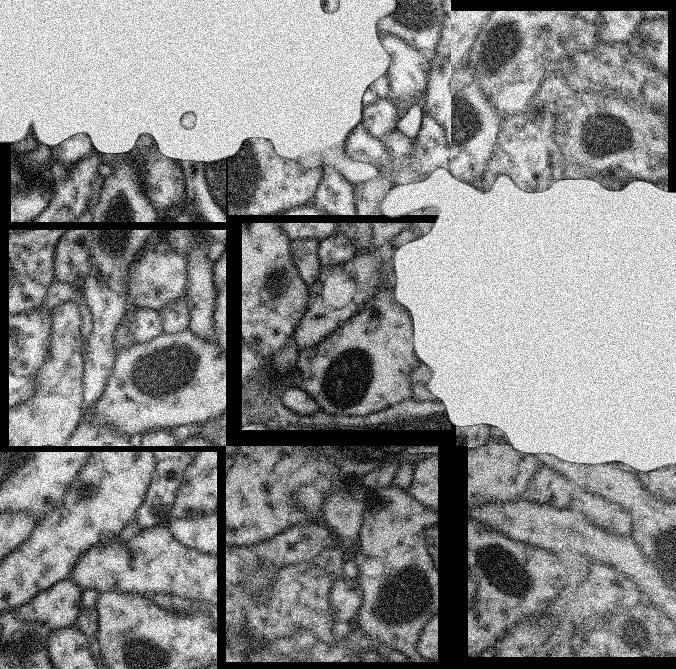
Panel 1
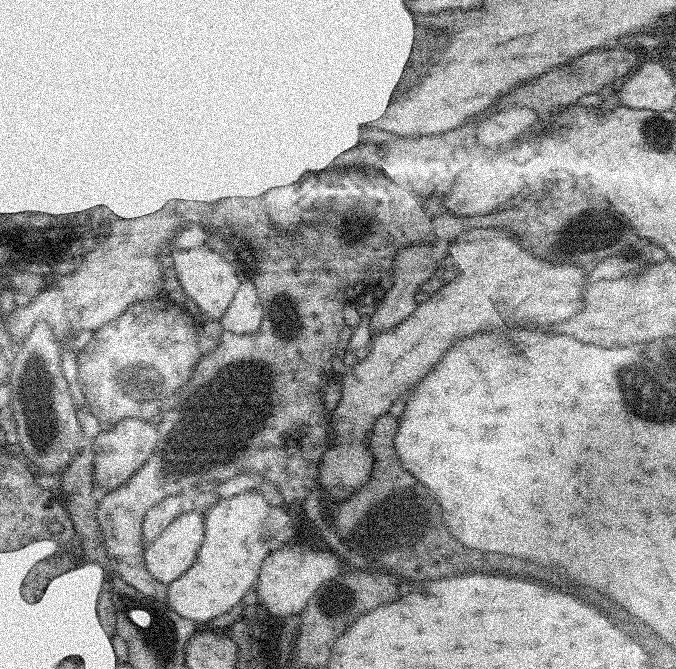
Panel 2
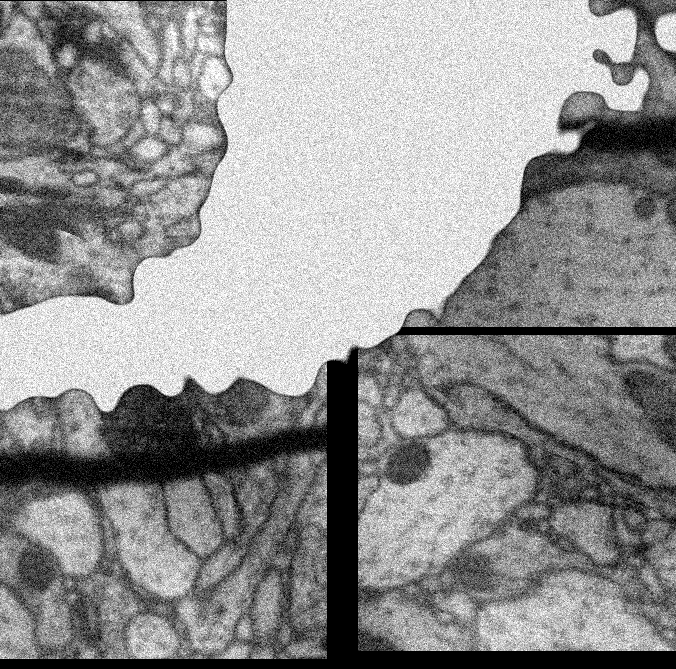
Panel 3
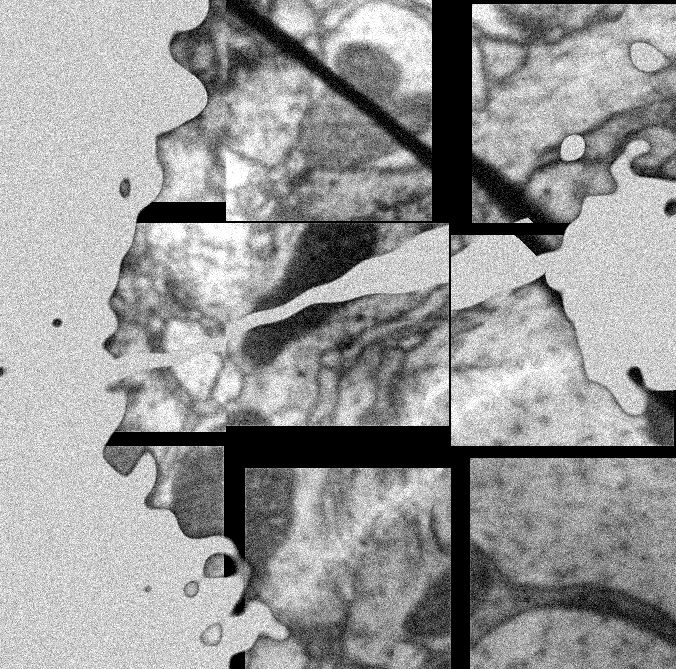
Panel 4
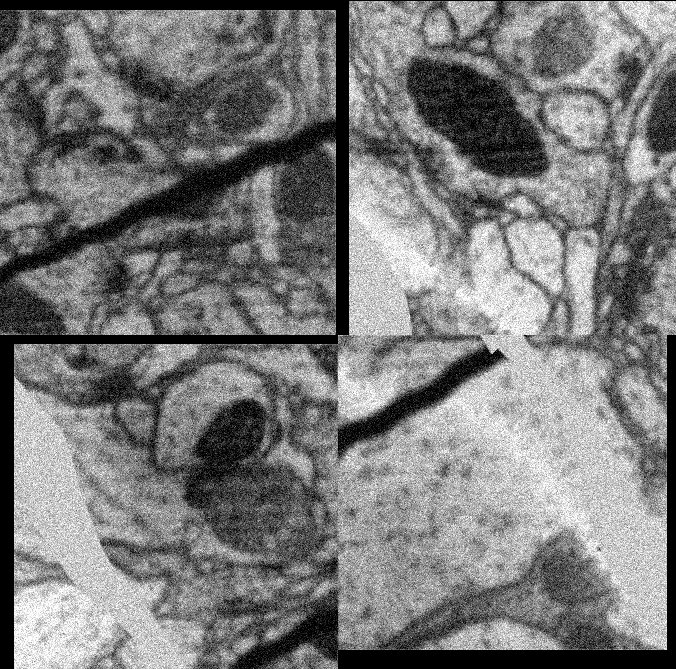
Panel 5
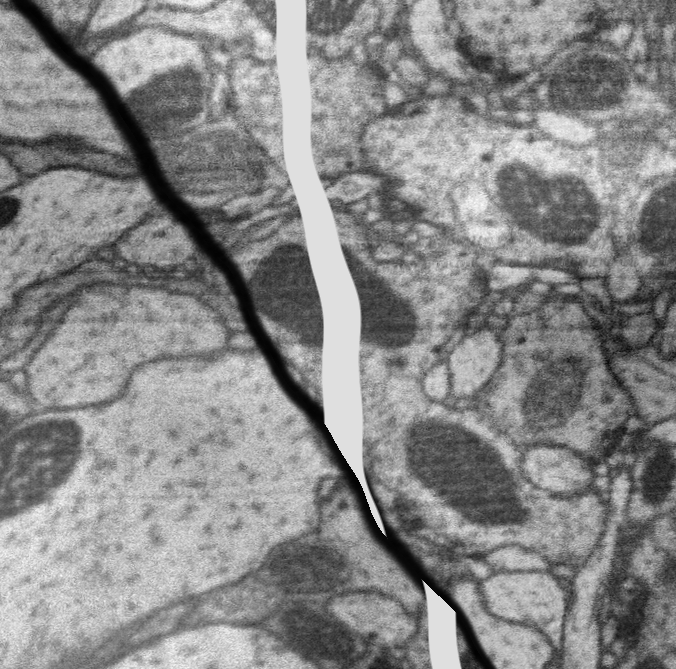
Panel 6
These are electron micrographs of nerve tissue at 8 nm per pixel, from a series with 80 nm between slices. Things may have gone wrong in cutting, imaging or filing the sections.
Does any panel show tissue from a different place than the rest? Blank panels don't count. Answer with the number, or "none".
1

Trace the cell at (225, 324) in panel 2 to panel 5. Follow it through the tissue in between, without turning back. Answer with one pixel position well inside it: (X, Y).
(437, 30)

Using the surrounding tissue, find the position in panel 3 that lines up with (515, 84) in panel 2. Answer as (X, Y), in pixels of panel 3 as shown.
(580, 436)

